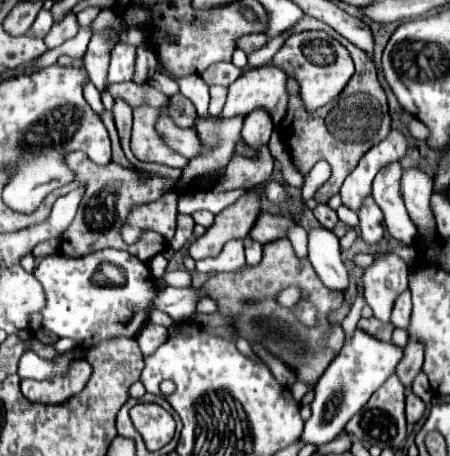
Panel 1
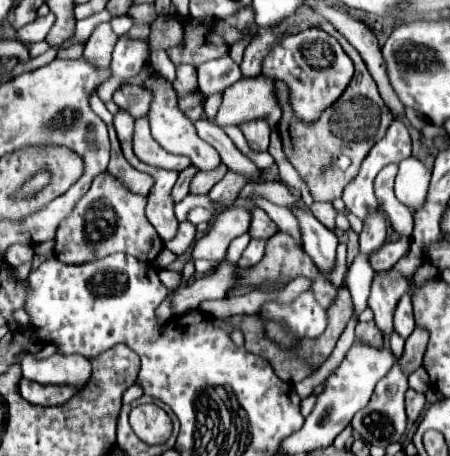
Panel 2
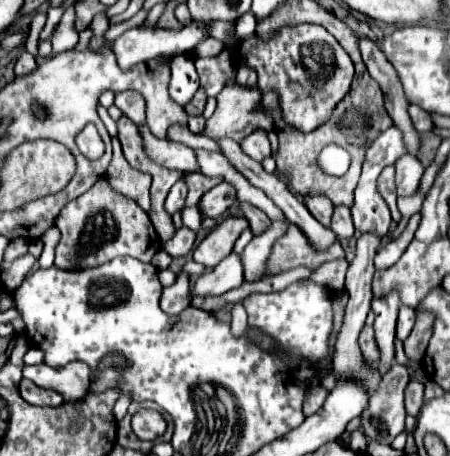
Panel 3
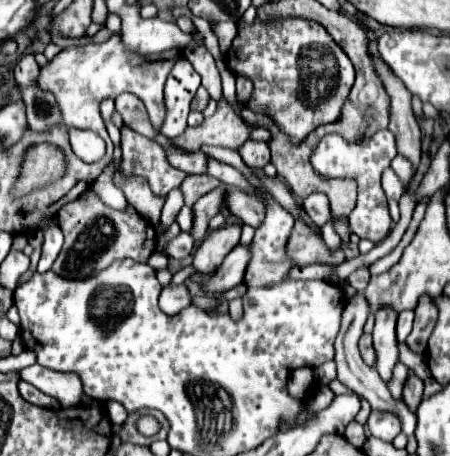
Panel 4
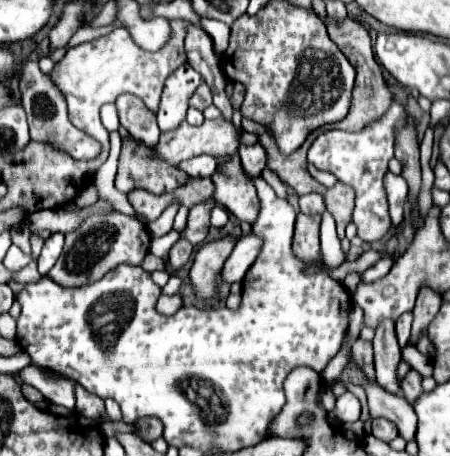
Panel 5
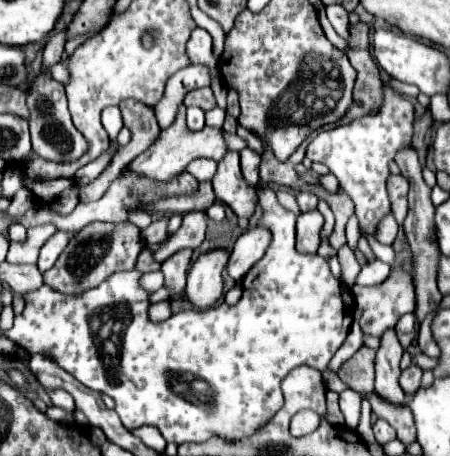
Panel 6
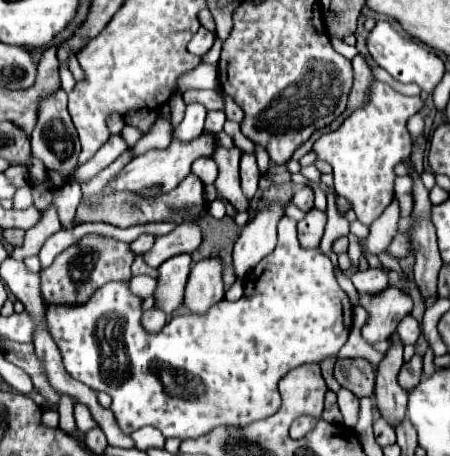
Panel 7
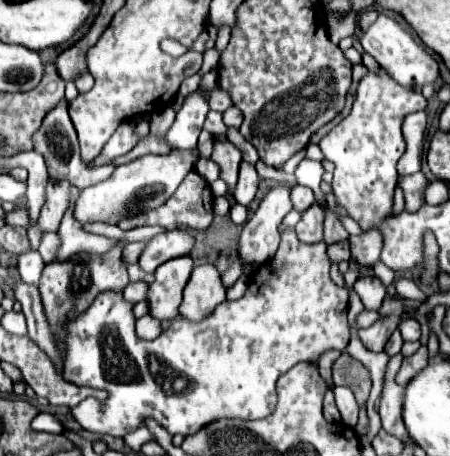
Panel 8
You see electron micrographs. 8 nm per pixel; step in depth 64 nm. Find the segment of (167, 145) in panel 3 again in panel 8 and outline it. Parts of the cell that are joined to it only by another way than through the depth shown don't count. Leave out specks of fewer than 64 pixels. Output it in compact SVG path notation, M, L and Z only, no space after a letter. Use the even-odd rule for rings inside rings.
M200 158L196 162L196 172L200 172L200 176L204 176L204 180L208 180L210 184L220 176L220 168L214 160L208 160L208 158Z

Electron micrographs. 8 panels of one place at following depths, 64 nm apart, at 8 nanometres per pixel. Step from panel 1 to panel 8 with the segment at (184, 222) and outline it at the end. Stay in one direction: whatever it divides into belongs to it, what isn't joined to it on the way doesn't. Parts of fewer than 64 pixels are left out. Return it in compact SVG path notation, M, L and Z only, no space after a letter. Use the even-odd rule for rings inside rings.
M180 256L164 262L154 272L154 282L148 288L148 308L150 316L160 322L170 322L178 316L178 306L182 302L182 290L192 274L192 258Z

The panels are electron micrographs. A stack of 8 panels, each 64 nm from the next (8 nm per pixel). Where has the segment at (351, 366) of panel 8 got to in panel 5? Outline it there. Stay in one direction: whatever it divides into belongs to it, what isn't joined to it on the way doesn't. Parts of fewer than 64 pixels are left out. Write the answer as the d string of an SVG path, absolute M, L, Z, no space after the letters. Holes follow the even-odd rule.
M362 338L356 340L352 346L352 362L370 382L374 380L374 350L370 342L364 342Z

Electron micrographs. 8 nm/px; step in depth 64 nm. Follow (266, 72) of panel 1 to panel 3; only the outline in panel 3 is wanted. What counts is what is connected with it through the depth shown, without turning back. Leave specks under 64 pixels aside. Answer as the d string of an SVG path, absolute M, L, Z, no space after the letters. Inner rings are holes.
M238 84L224 88L218 96L218 108L212 118L206 120L206 128L200 136L210 140L232 138L234 142L242 142L246 134L250 136L258 128L272 130L272 120L264 112L256 112L258 104L260 92L256 92L256 88L248 90Z

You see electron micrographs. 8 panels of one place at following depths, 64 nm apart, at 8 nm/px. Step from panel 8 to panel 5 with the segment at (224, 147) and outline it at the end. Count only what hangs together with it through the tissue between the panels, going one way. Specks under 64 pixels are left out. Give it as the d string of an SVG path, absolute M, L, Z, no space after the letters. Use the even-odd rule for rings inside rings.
M238 154L230 158L230 162L220 164L212 176L214 182L214 200L228 208L238 220L254 224L260 202L256 196L254 182L244 174L240 166Z

